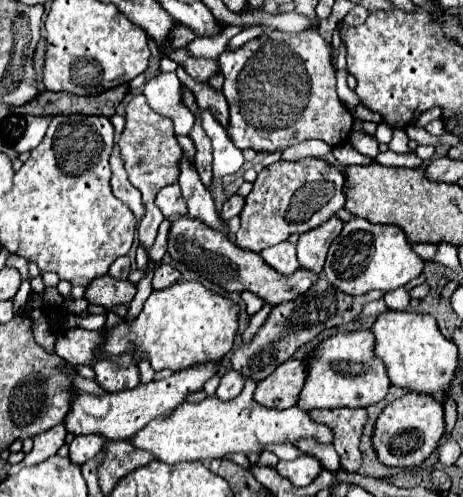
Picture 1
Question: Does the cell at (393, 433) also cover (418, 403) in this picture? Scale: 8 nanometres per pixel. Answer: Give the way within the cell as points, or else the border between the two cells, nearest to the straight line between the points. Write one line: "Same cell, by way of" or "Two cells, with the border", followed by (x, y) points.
Same cell, by way of (407, 422)

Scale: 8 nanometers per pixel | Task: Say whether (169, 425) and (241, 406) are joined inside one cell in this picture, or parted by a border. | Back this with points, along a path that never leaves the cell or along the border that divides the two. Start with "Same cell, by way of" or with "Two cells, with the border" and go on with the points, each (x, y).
Same cell, by way of (203, 424)

